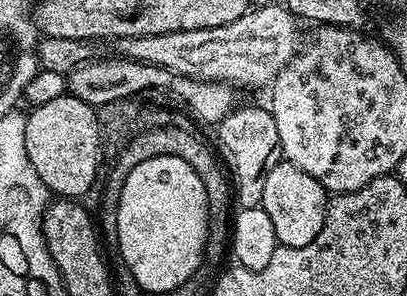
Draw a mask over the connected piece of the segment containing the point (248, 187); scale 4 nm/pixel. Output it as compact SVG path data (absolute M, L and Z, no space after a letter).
M238 105L222 122L216 123L215 130L215 150L231 179L231 194L236 205L240 208L260 206L267 172L271 172L271 168L275 168L275 164L283 158L272 109Z

